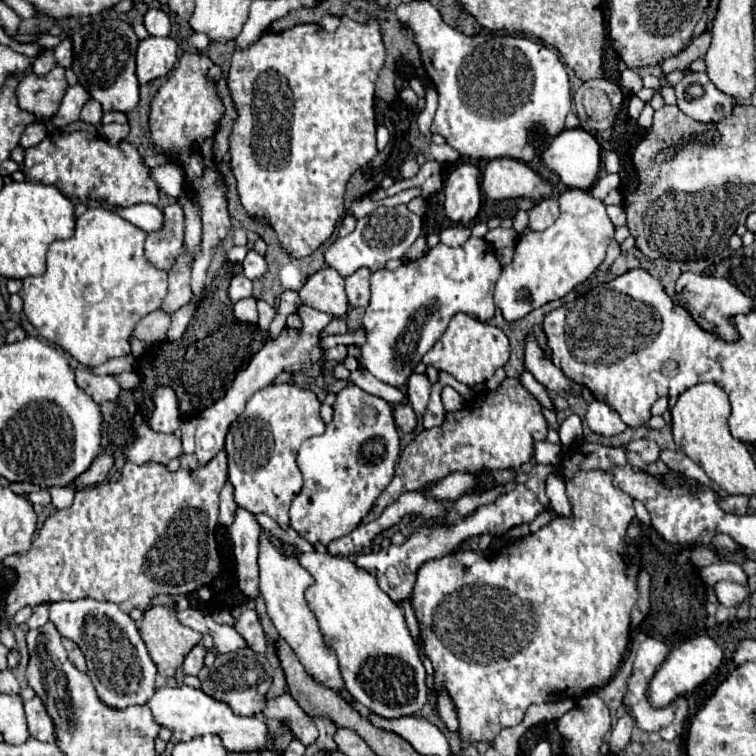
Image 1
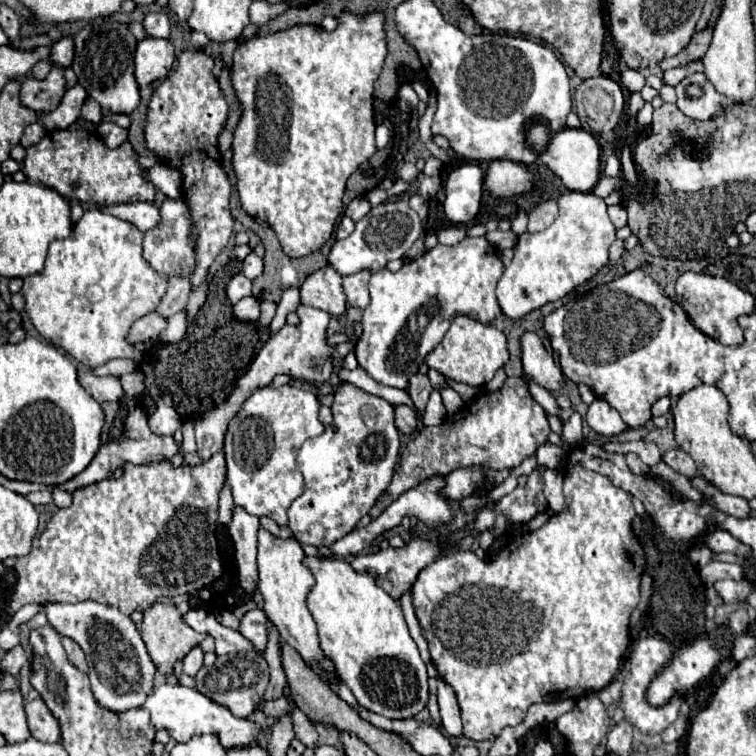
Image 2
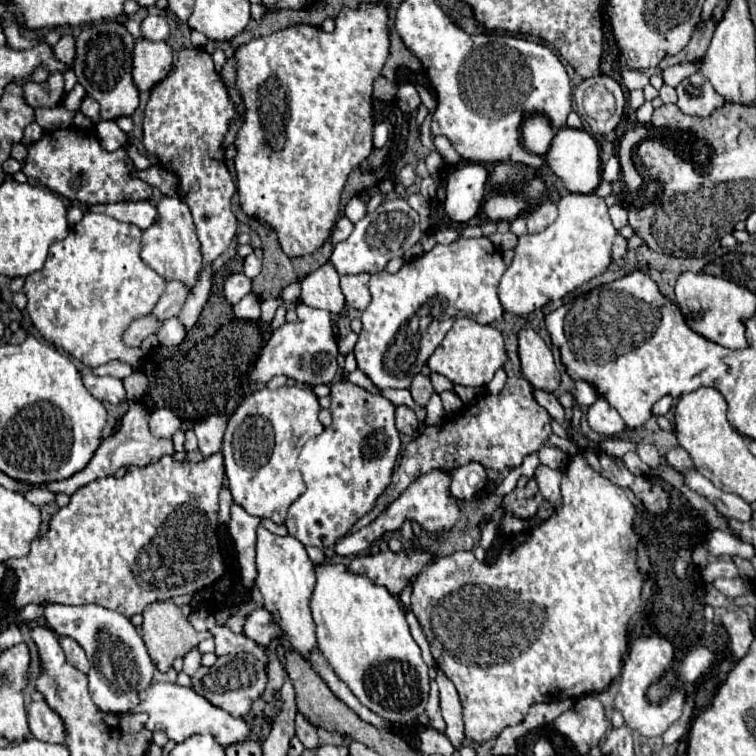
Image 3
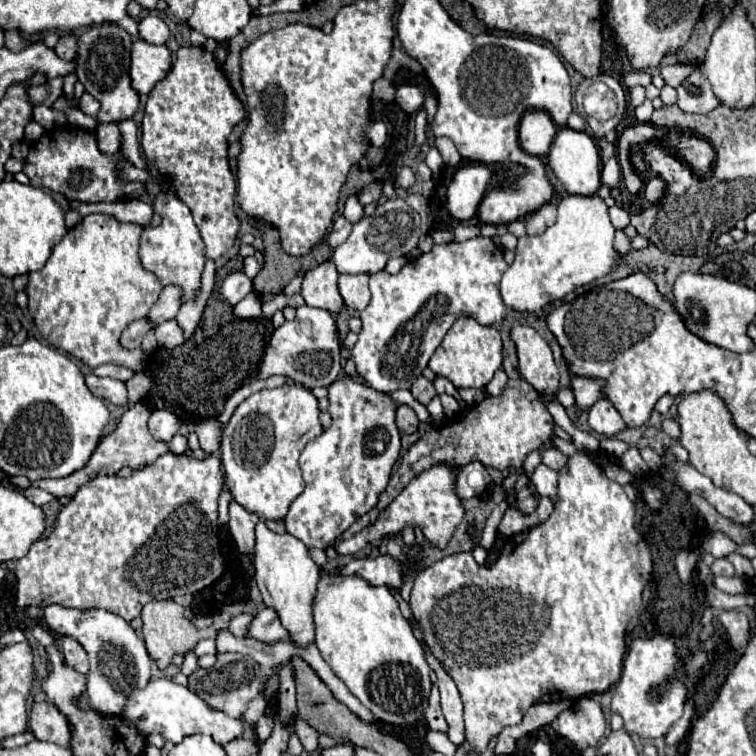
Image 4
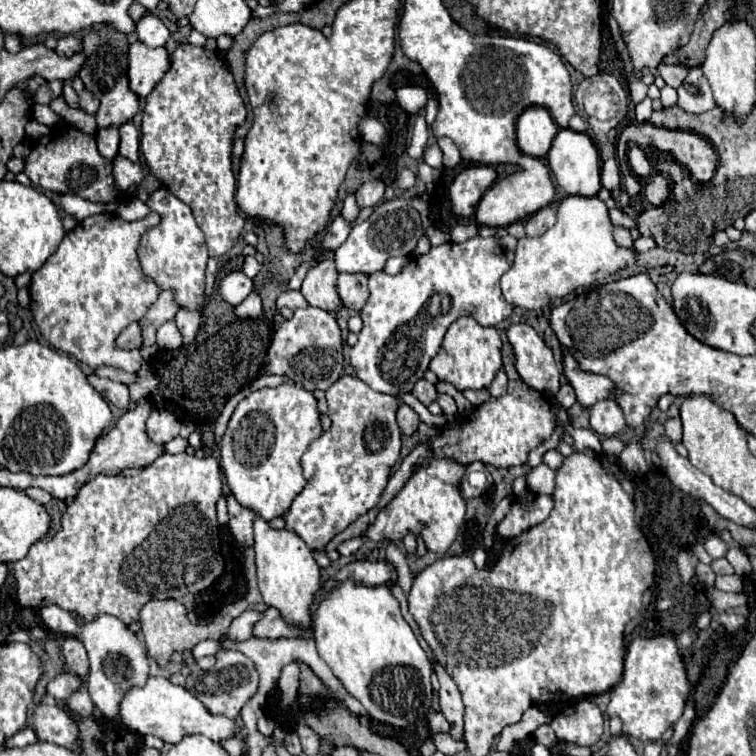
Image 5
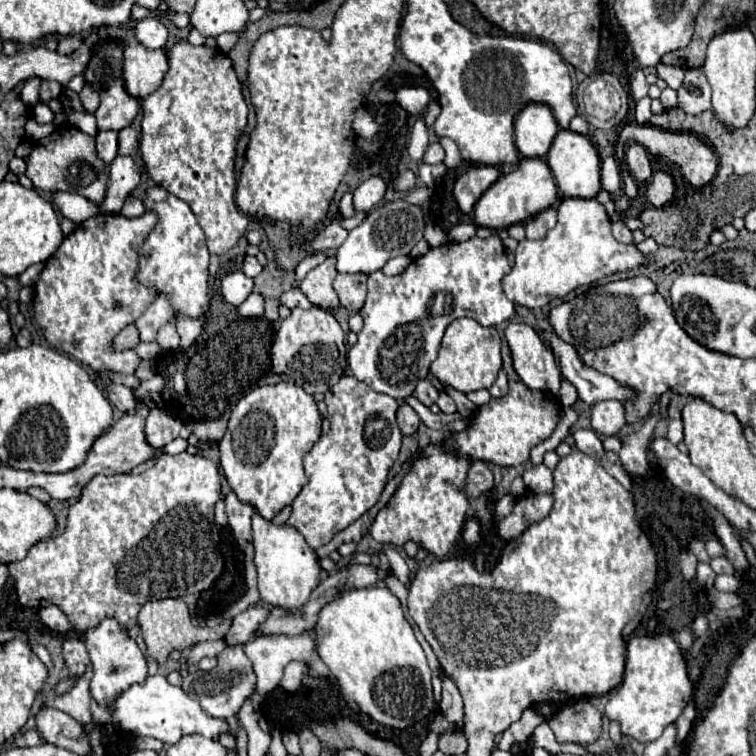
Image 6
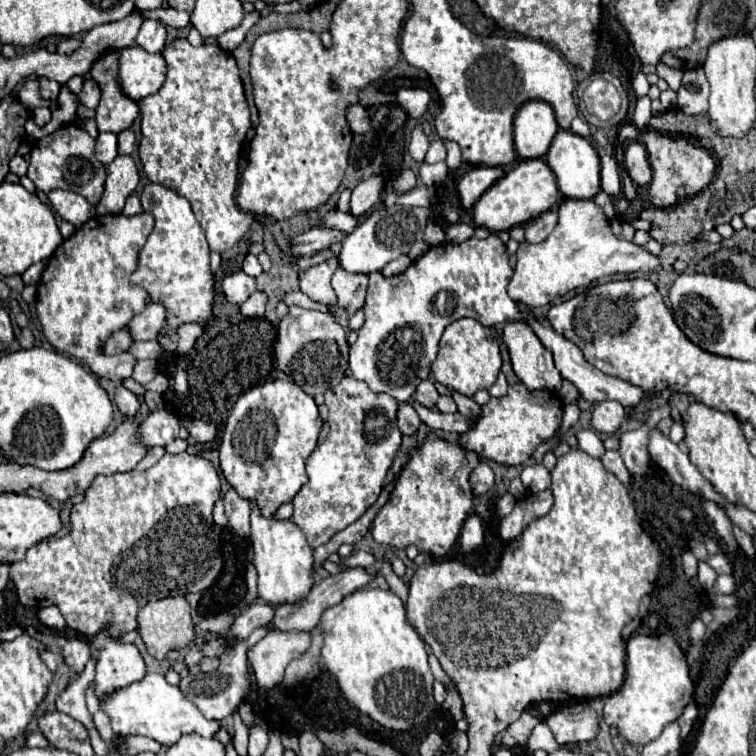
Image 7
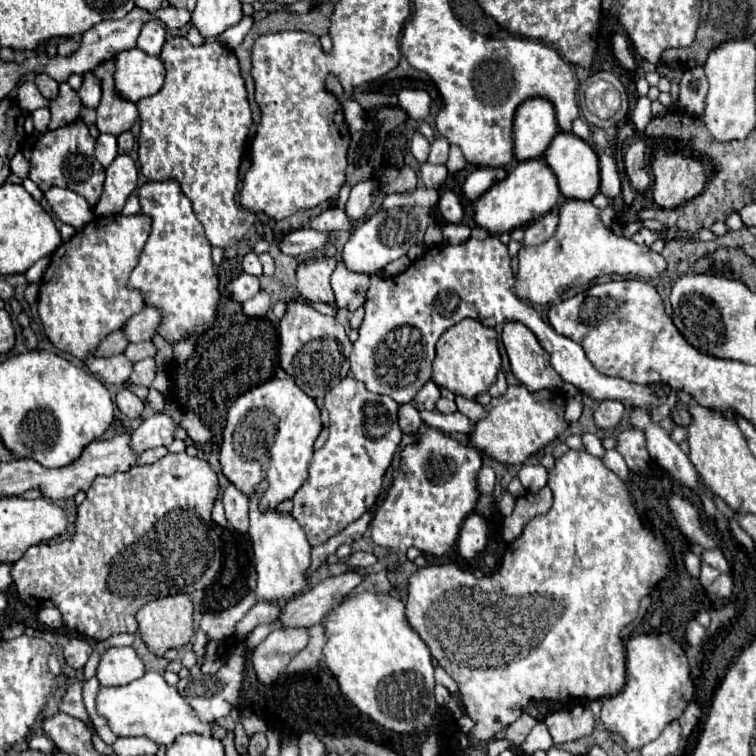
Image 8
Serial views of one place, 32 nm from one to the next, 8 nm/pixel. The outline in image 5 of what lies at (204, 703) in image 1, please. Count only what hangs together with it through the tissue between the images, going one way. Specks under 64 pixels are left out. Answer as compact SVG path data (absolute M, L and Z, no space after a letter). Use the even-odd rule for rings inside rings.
M150 678L144 688L132 688L124 696L116 720L126 728L138 732L140 736L154 734L170 744L176 744L190 734L204 734L214 742L222 742L240 732L234 720L224 718L222 714L208 714L208 710L204 710L204 704L196 696L192 696L184 686L172 684L168 678Z

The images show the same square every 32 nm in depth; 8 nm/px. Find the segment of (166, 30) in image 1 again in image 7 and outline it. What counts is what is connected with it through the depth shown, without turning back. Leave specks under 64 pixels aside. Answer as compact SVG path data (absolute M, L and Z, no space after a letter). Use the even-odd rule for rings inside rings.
M144 20L140 32L136 36L136 44L140 44L148 52L160 52L166 44L166 28L160 20Z

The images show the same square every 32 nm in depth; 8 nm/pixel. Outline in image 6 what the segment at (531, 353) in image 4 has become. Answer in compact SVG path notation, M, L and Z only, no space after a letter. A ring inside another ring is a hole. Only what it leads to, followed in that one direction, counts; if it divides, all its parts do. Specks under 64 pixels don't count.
M510 324L506 328L506 340L512 350L514 370L518 372L520 380L530 390L542 390L550 394L558 394L562 374L552 350L540 340L528 324Z

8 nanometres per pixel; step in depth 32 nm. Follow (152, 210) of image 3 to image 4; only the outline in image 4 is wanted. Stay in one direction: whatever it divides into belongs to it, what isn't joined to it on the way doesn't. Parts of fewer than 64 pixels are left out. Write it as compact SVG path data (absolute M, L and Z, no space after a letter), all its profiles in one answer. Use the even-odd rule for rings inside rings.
M120 200L112 204L84 204L84 202L68 202L70 208L76 208L82 216L92 212L102 212L108 216L114 216L120 222L134 222L142 228L146 228L154 216L154 210L148 202L142 200Z

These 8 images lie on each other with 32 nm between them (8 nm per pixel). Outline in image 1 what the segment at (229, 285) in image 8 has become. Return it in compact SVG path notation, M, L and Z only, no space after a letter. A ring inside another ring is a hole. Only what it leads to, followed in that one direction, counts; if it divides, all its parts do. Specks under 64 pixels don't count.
M244 274L234 276L234 280L230 282L230 288L228 288L228 296L232 302L250 298L252 296L252 280L248 280Z

